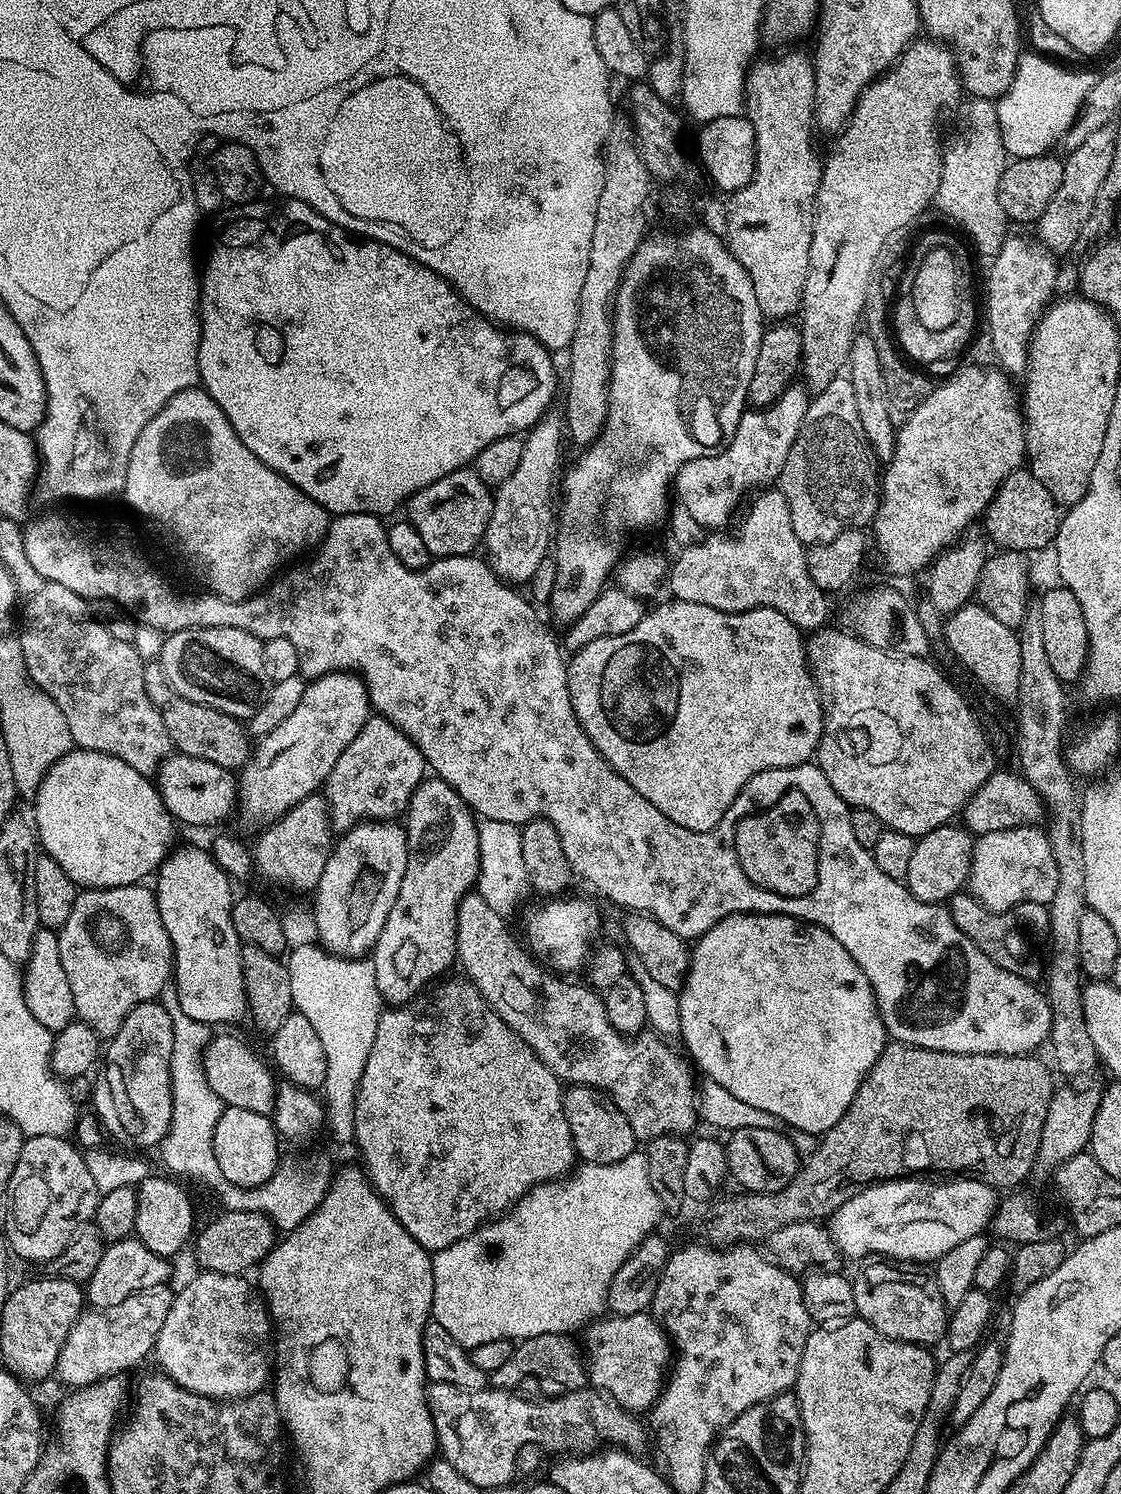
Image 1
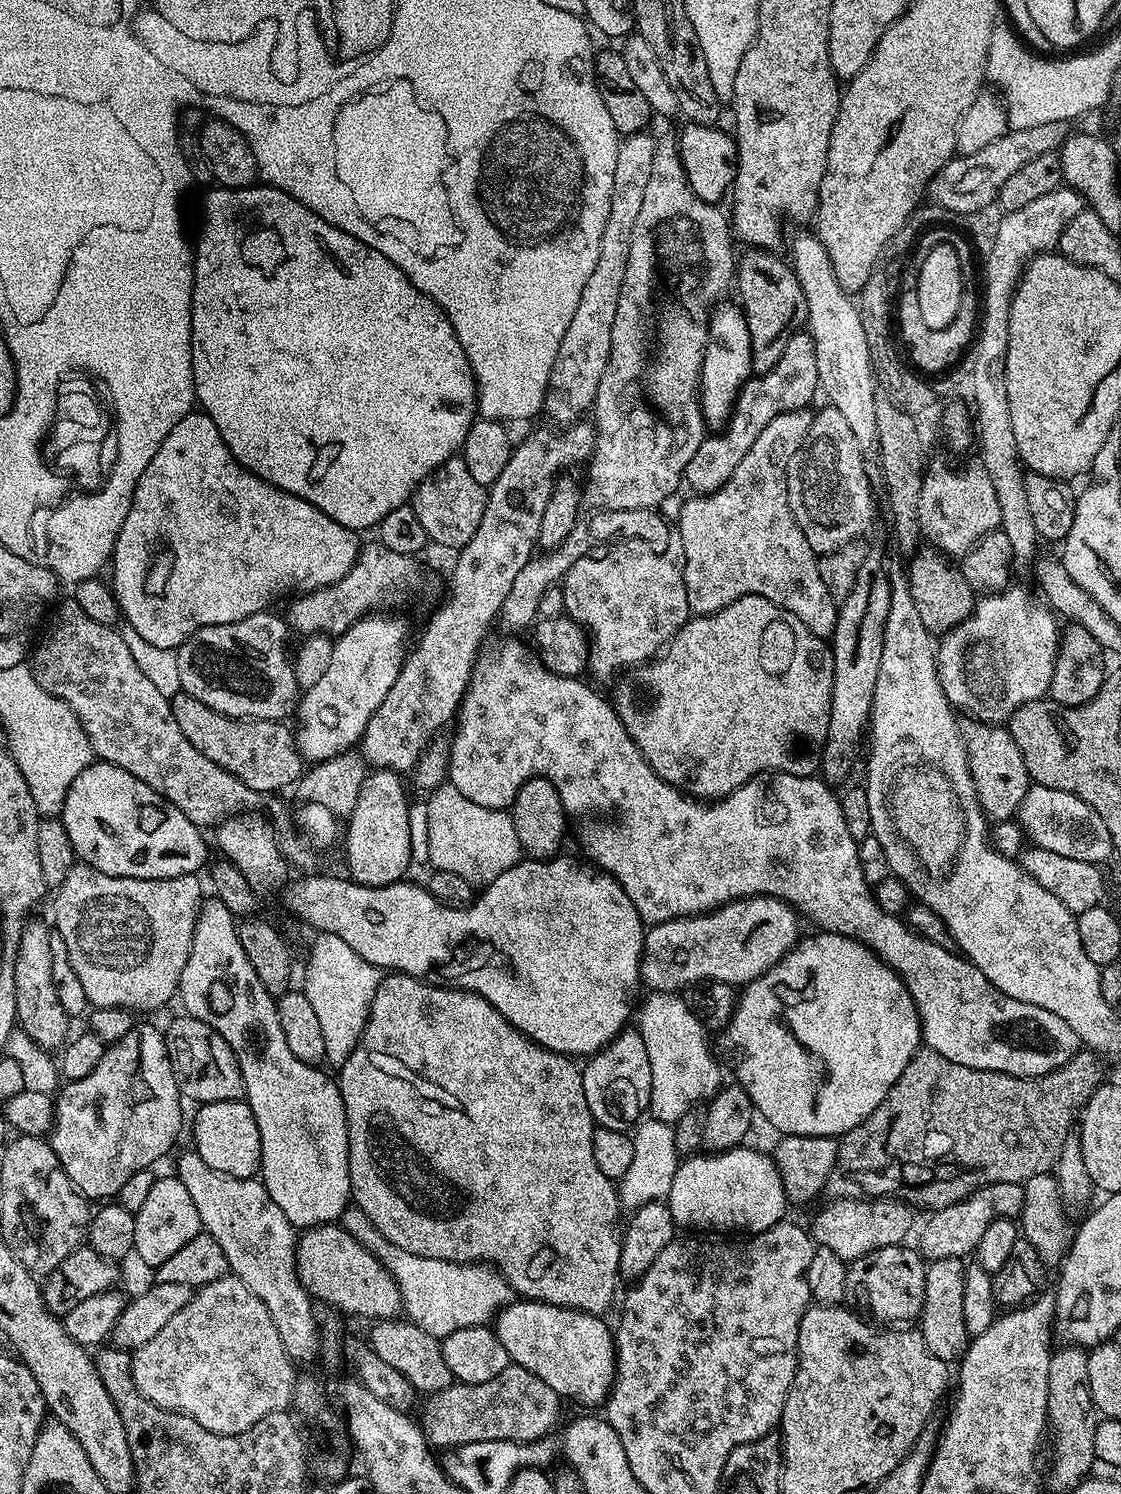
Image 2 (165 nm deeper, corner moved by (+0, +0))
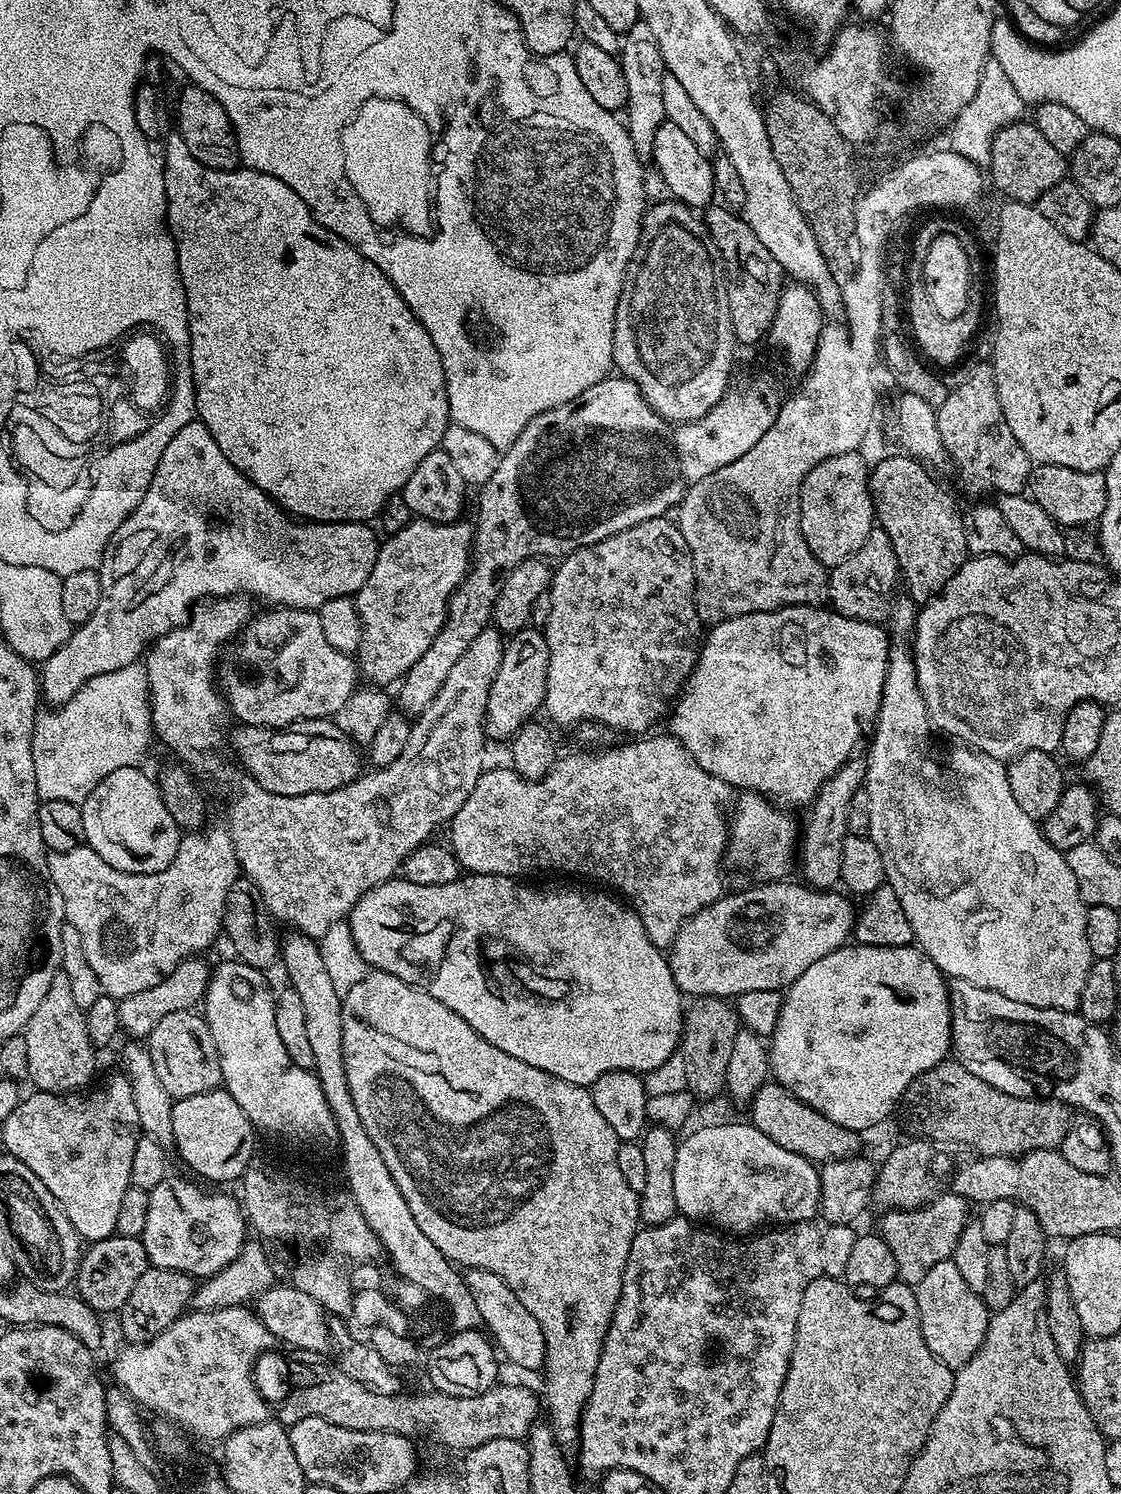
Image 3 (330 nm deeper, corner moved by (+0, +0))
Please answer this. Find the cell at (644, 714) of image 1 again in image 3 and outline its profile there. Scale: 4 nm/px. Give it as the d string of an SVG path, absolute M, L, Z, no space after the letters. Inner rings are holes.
M792 604L788 608L778 608L775 612L751 612L730 618L721 624L711 625L712 632L703 637L700 645L700 656L692 673L688 675L686 687L681 691L670 712L672 720L671 735L683 744L692 760L702 766L714 778L726 782L736 790L758 792L771 798L777 805L789 809L803 809L811 805L818 790L831 778L847 760L853 759L856 747L860 744L860 735L876 723L876 715L882 702L882 686L886 682L886 666L888 665L888 650L890 636L883 632L880 624L862 622L854 618L846 618L833 612L828 606L813 606L810 604Z

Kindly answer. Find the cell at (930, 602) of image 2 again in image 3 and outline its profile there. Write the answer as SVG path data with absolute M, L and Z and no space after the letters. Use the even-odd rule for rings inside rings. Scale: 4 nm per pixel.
M884 456L870 468L868 489L874 501L874 516L879 527L886 530L896 551L896 567L906 587L907 595L917 602L927 602L946 586L946 582L964 565L970 553L964 533L964 512L950 493L931 476L929 469L913 456Z

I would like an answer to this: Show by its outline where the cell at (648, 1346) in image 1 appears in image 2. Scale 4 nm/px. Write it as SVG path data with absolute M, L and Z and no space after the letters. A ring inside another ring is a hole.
M523 1298L513 1299L512 1303L501 1308L494 1317L494 1331L498 1342L502 1342L502 1346L506 1346L506 1354L509 1361L518 1366L522 1366L526 1370L530 1370L530 1374L534 1374L538 1378L542 1378L542 1382L546 1382L546 1386L550 1386L550 1390L554 1390L561 1398L568 1396L572 1400L577 1400L580 1404L597 1404L603 1405L607 1401L608 1394L612 1390L612 1381L616 1378L616 1341L614 1339L613 1329L608 1328L608 1324L604 1321L605 1317L600 1314L590 1312L578 1312L572 1308L559 1308L553 1304L544 1304L541 1300L526 1300Z

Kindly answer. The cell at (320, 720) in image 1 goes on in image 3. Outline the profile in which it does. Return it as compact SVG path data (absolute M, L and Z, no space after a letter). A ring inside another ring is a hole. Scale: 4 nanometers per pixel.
M413 519L402 530L391 533L381 543L380 553L376 555L374 570L370 578L354 593L356 609L362 622L362 642L358 653L358 672L369 685L395 685L430 650L430 642L438 638L438 630L446 622L448 603L452 592L467 576L472 562L472 542L474 528L471 523L464 524L463 519L452 524L439 524L429 520Z

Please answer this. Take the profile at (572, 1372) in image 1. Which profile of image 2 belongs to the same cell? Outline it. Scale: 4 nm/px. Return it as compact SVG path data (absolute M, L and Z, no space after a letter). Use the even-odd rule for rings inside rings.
M509 1363L508 1368L502 1370L502 1374L498 1374L498 1378L490 1378L490 1382L453 1382L441 1392L431 1393L425 1400L428 1401L420 1412L418 1425L429 1445L436 1450L456 1448L459 1444L470 1442L530 1442L545 1439L560 1416L562 1404L560 1395L550 1390L550 1386L542 1382L542 1378L513 1363Z

